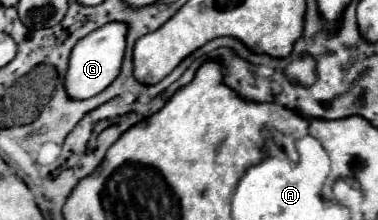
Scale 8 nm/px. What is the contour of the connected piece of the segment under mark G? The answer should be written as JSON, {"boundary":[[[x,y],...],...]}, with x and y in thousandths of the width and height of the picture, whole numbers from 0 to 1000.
{"boundary":[[[288,100],[283,118],[246,136],[241,155],[230,155],[198,200],[183,273],[177,355],[172,355],[172,400],[183,445],[193,455],[241,445],[272,418],[310,355],[331,245],[331,164],[336,164],[336,118],[325,118],[325,100]]]}

